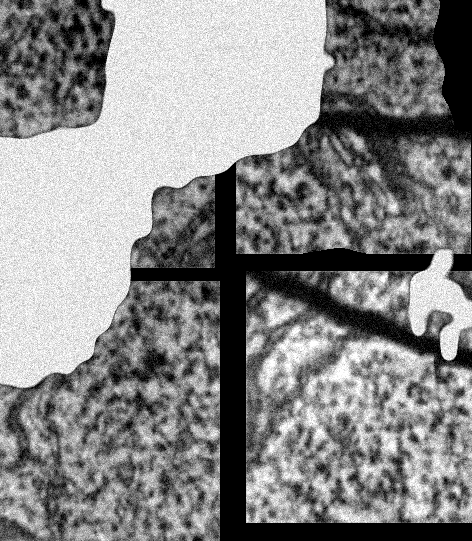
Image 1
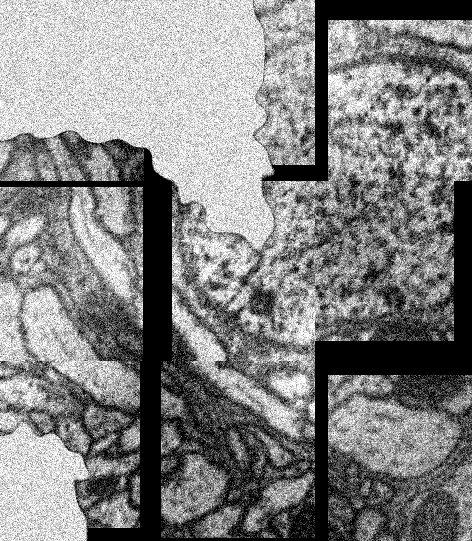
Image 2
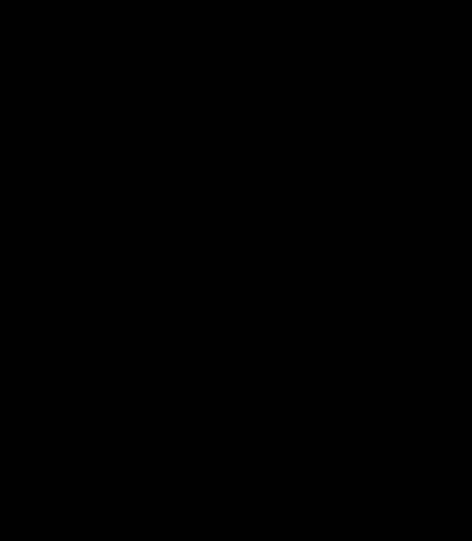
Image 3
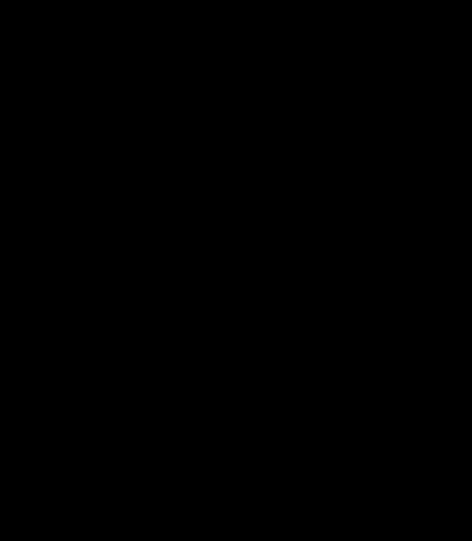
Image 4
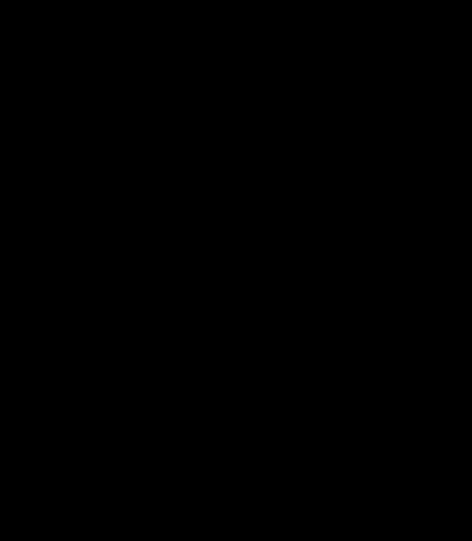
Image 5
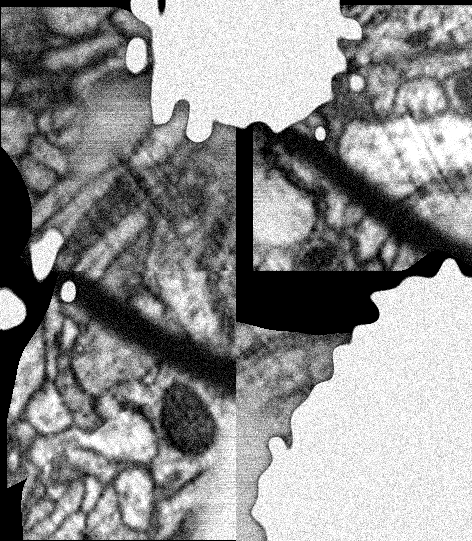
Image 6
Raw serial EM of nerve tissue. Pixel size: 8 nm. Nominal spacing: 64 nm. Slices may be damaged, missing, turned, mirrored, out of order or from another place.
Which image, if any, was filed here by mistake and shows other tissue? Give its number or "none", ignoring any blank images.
1

